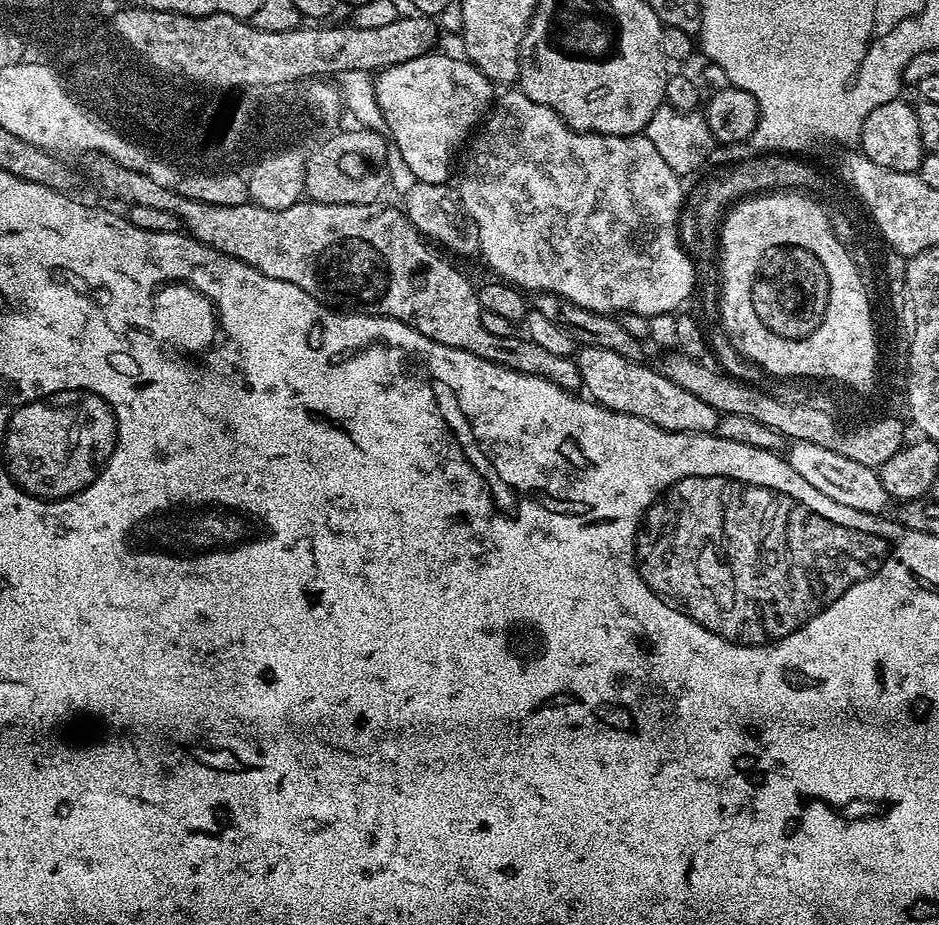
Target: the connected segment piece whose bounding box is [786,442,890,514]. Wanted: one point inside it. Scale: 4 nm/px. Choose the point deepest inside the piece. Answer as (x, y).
(857, 486)

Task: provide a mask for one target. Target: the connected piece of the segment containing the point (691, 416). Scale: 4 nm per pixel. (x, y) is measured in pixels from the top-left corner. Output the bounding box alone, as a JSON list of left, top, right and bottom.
[575,347,721,434]

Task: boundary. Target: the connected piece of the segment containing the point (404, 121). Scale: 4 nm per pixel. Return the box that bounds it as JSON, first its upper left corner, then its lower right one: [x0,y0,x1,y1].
[374,55,494,184]

